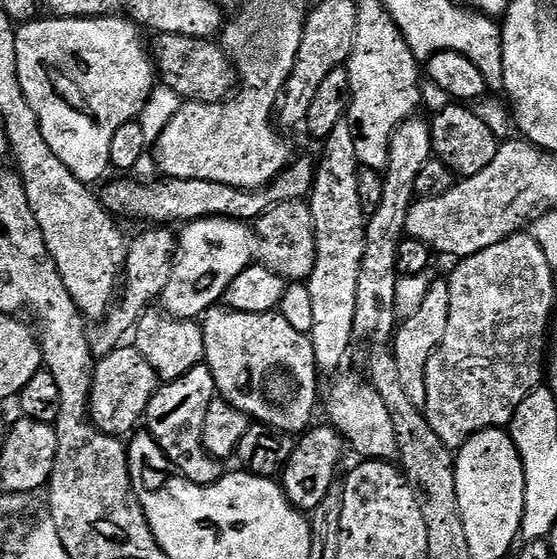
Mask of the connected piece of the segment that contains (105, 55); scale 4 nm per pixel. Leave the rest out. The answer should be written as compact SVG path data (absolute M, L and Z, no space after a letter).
M58 17L47 20L29 21L17 28L18 79L22 83L22 91L30 103L30 107L34 107L34 115L38 115L42 135L46 137L46 143L50 143L50 151L54 151L54 155L58 155L58 159L62 159L62 163L66 163L66 167L70 167L70 171L74 171L78 180L93 183L92 181L98 180L104 172L110 169L111 141L114 139L115 132L128 121L135 121L139 118L140 109L152 93L154 88L154 61L146 45L144 49L144 41L140 38L142 36L141 30L123 17Z

